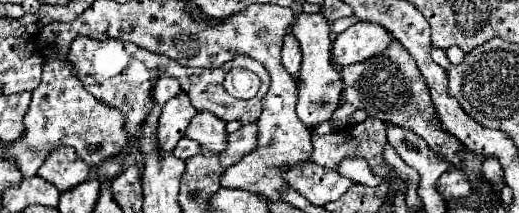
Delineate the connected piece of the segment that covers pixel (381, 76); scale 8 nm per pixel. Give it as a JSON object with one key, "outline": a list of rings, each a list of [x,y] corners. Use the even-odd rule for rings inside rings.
{"outline":[[[391,36],[391,46],[387,46],[383,54],[377,54],[367,62],[343,66],[341,78],[343,78],[343,102],[339,104],[339,110],[335,110],[335,114],[331,116],[331,122],[335,122],[337,126],[347,124],[349,116],[355,110],[365,110],[371,118],[379,118],[381,122],[409,128],[413,134],[421,136],[431,150],[439,150],[439,154],[443,154],[447,162],[459,162],[455,154],[459,154],[459,146],[463,144],[453,134],[443,130],[437,118],[435,104],[431,102],[431,94],[427,90],[425,78],[421,76],[411,54],[395,36]],[[431,116],[437,118],[435,126],[431,126],[431,120],[429,120]]]}

